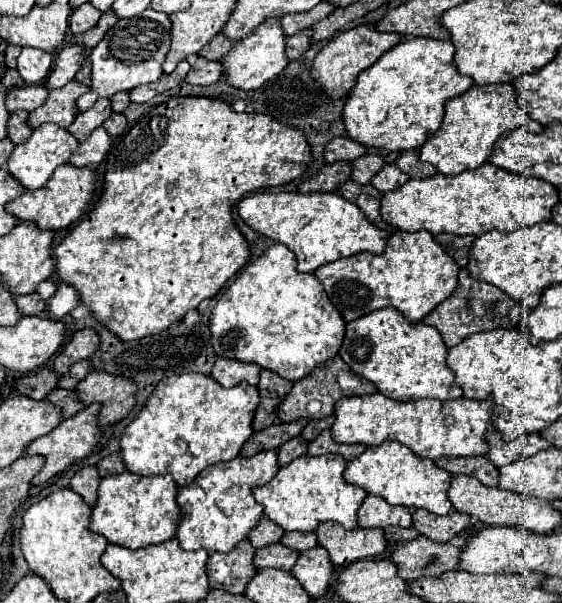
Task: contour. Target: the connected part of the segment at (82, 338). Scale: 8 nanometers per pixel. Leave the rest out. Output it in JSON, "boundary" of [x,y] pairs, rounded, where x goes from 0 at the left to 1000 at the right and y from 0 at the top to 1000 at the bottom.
{"boundary":[[[144,547],[133,551],[130,561],[109,577],[109,584],[98,590],[91,610],[101,620],[119,620],[119,614],[141,600],[158,594],[169,584],[169,574],[176,574],[176,557],[165,547]]]}

